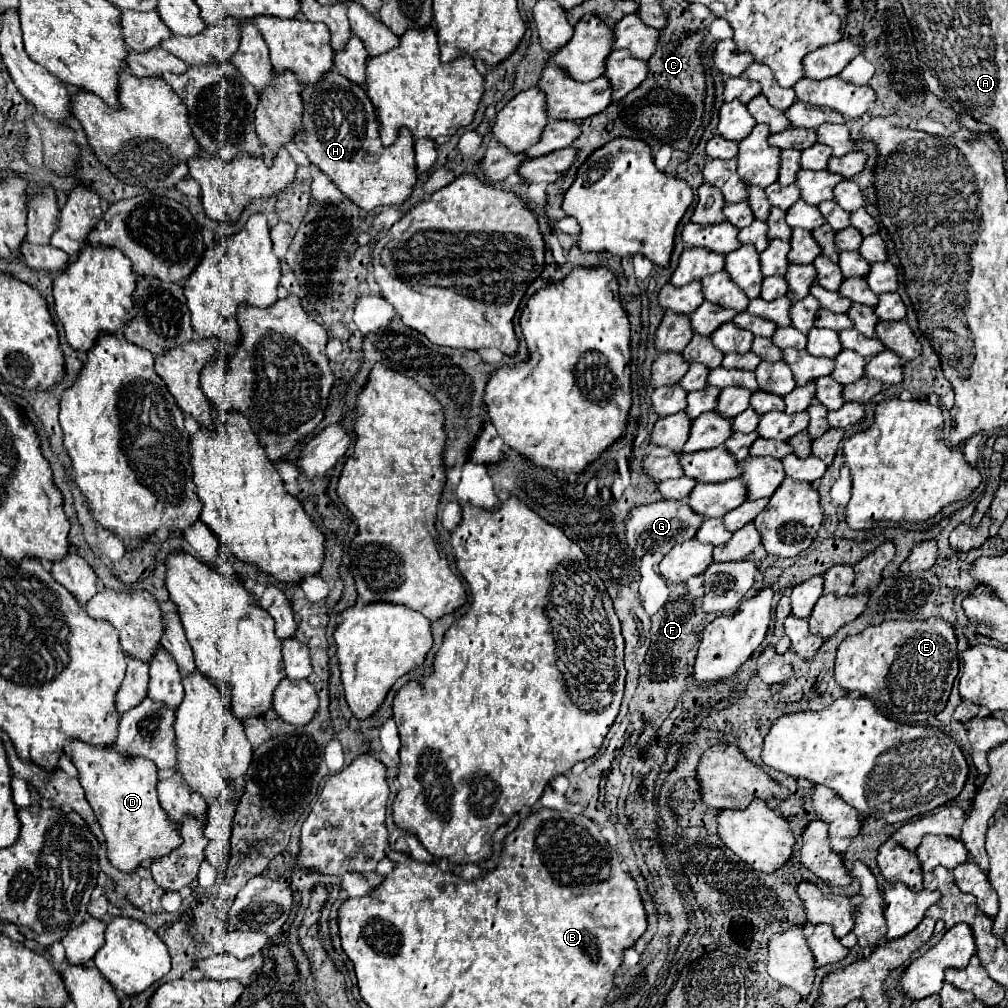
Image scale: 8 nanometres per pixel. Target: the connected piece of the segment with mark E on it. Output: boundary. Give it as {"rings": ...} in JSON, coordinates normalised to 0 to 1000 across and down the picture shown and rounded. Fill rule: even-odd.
{"rings":[[[931,612],[917,616],[877,616],[861,622],[857,628],[839,632],[833,638],[827,658],[827,674],[835,684],[853,686],[885,715],[911,719],[937,703],[948,670],[948,630]]]}

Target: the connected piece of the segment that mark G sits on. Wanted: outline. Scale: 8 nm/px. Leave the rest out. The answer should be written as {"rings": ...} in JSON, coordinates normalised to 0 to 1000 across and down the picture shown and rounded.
{"rings":[[[651,497],[645,501],[631,501],[625,505],[625,515],[621,517],[621,539],[629,547],[629,553],[635,555],[641,549],[663,549],[669,541],[679,539],[690,531],[690,525],[696,521],[696,513],[687,509],[681,497]]]}

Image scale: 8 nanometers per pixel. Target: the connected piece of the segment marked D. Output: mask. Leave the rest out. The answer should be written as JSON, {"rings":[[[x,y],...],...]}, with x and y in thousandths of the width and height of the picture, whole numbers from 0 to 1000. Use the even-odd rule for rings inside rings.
{"rings":[[[79,733],[69,735],[69,749],[77,761],[85,793],[105,828],[107,852],[113,860],[119,864],[133,864],[137,858],[147,860],[151,852],[169,846],[179,838],[179,820],[167,811],[155,789],[157,761],[153,755],[119,747],[115,739],[95,741]]]}

